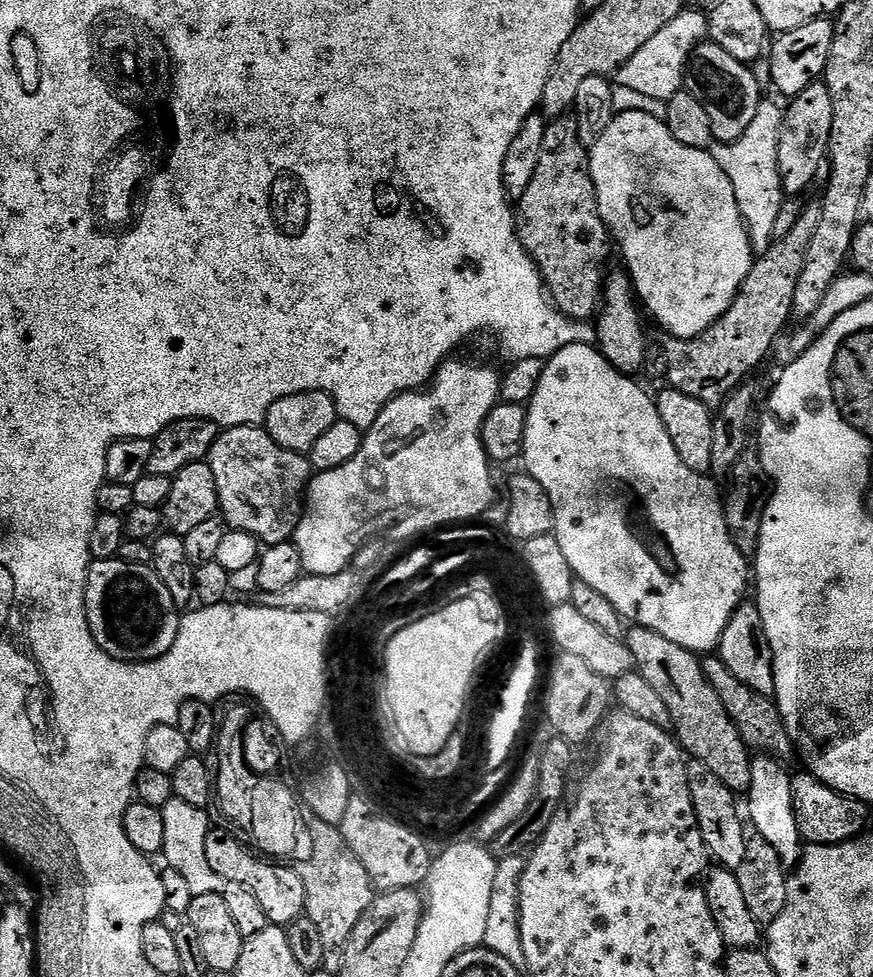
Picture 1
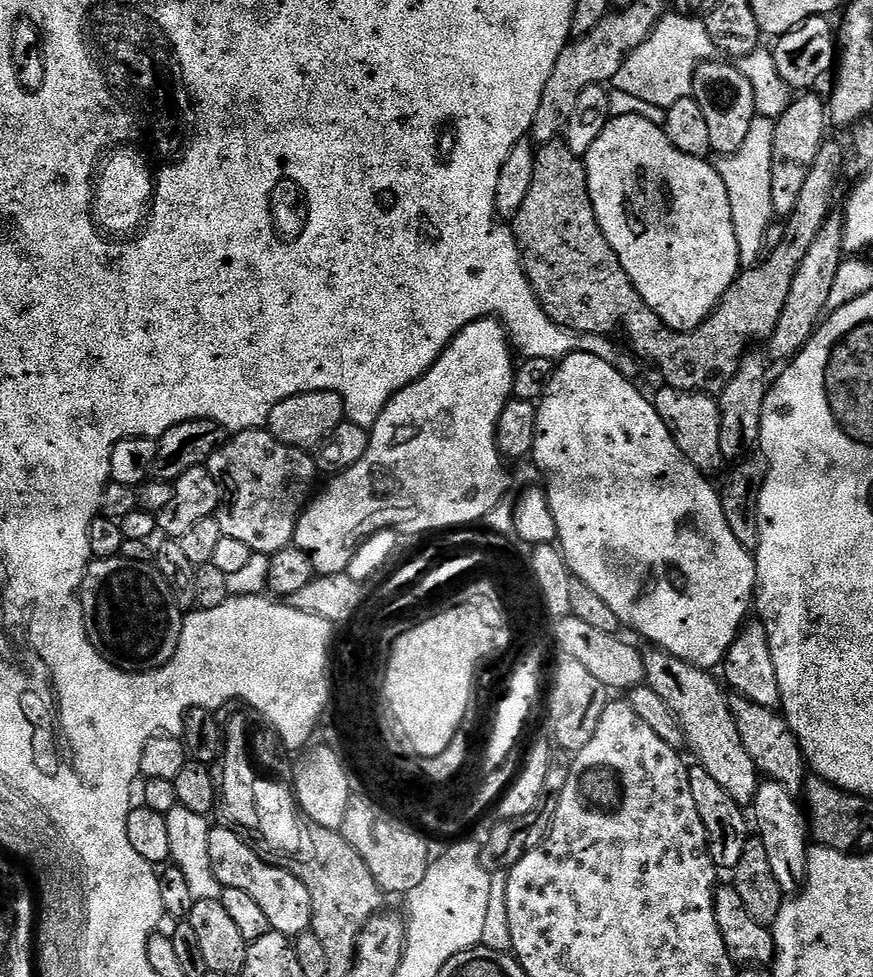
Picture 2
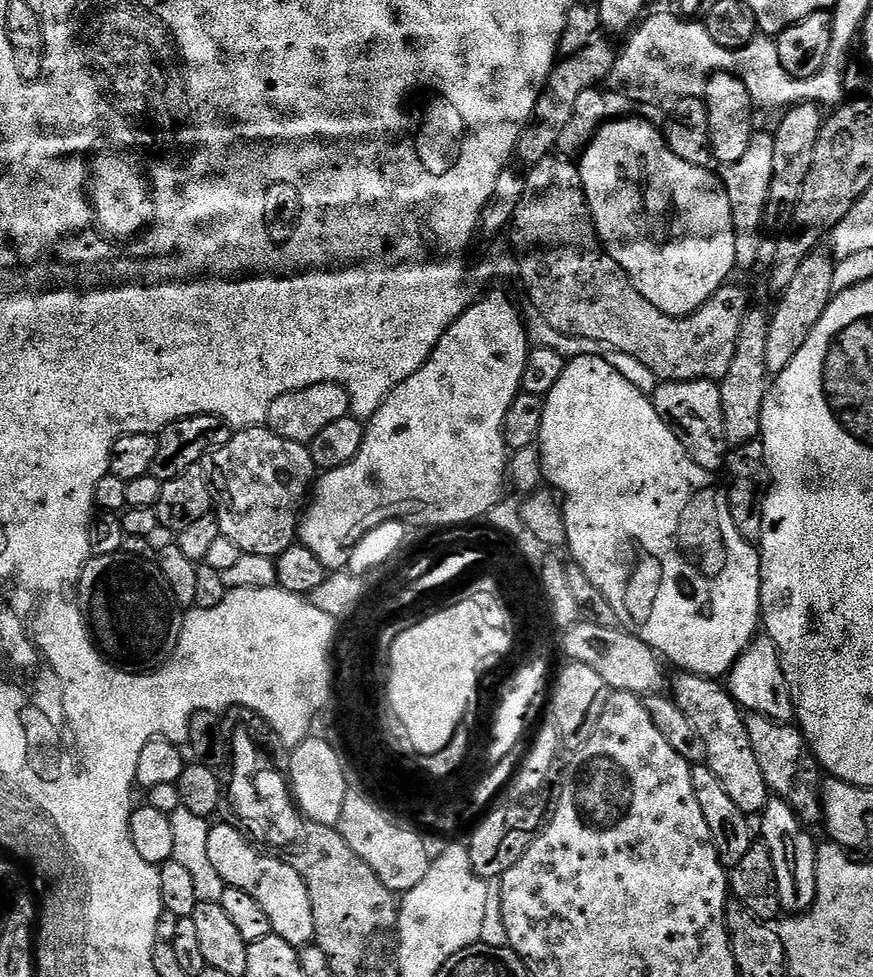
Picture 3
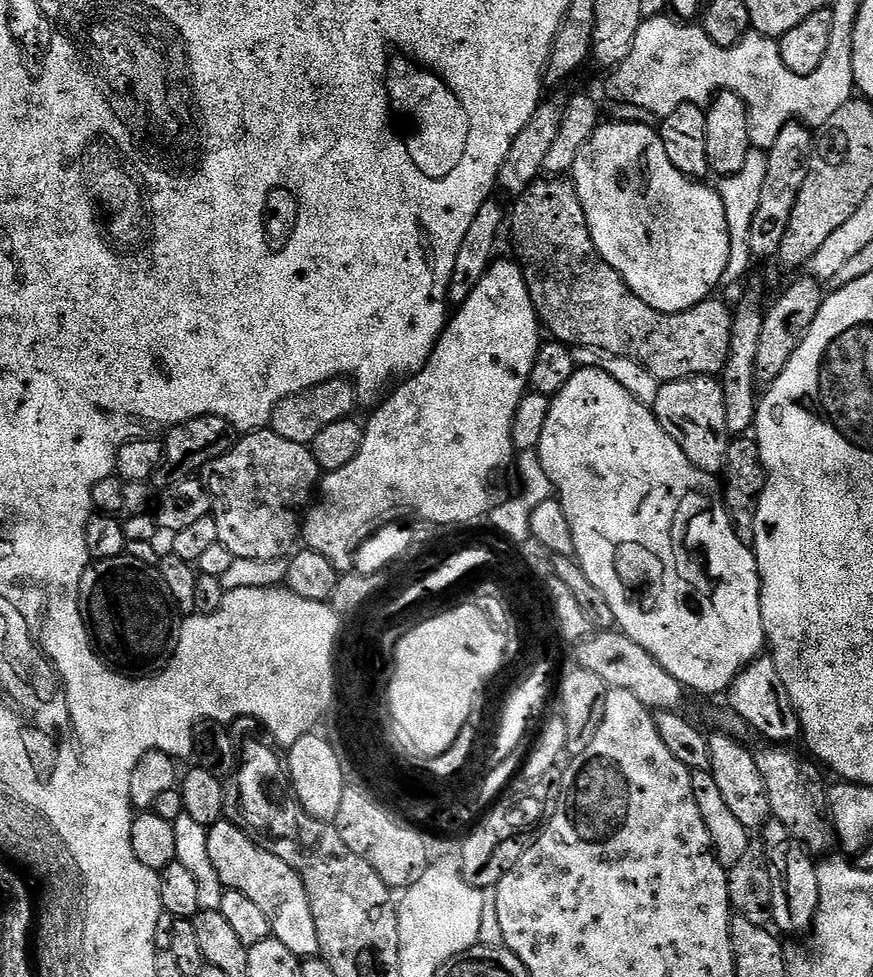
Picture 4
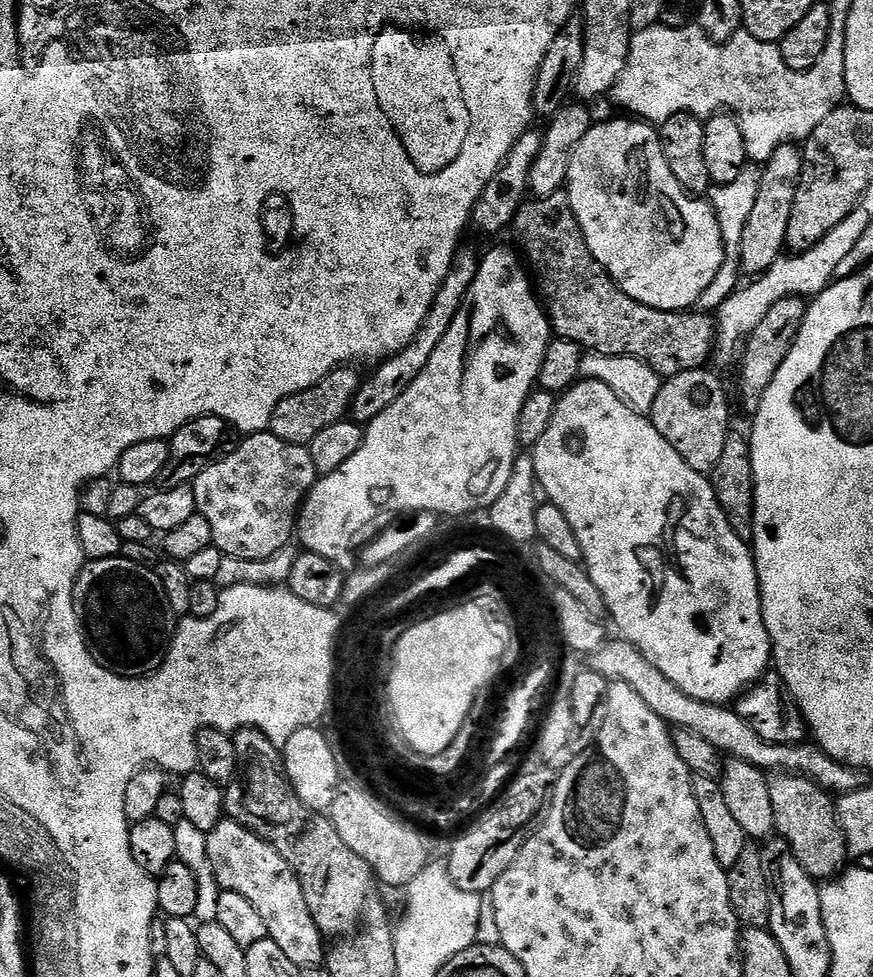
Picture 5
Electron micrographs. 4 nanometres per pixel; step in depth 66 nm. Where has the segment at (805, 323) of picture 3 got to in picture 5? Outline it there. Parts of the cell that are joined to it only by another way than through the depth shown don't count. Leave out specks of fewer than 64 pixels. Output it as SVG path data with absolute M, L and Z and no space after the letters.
M801 297L782 298L782 302L774 302L774 306L770 306L766 318L762 318L762 322L758 322L755 330L748 335L742 348L742 355L738 360L738 365L740 364L740 404L748 411L748 414L755 414L762 406L762 398L770 382L774 382L774 374L778 374L778 366L786 362L786 354L790 354L792 344L796 340L798 330L807 313L808 304Z

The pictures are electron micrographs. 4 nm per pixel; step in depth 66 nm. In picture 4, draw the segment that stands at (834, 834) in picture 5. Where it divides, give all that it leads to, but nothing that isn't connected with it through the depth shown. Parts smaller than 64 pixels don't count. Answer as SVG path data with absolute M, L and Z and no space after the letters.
M764 746L761 752L755 753L758 762L758 774L762 774L764 793L768 799L768 811L799 844L804 845L809 853L824 852L834 844L834 833L828 814L828 793L826 783L820 777L821 769L812 768L808 772L808 784L804 784L804 764L788 752L784 746Z

